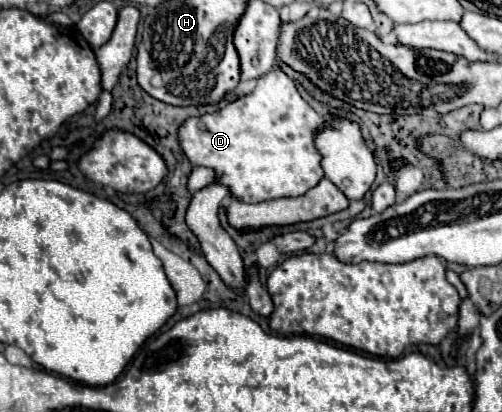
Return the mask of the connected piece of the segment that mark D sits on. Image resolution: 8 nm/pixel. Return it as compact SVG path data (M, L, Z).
M275 67L257 79L257 85L251 93L231 99L223 109L215 113L185 119L177 129L177 137L179 147L191 165L213 169L217 175L215 183L229 187L231 197L245 203L259 203L277 197L299 197L317 185L317 181L323 177L323 169L319 165L321 155L313 145L313 133L323 125L327 125L327 121L321 121L321 115L317 115L317 111L305 103L295 83L283 73L283 69Z

